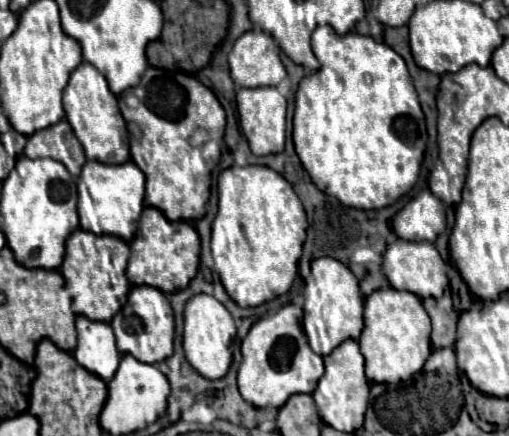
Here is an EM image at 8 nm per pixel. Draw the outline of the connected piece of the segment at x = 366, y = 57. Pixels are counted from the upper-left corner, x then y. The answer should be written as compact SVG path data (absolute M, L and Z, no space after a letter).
M319 25L313 31L311 47L321 69L303 77L297 87L292 129L305 171L319 191L337 197L347 207L369 211L395 203L415 185L427 145L425 117L403 57L369 35L337 35L331 25Z

